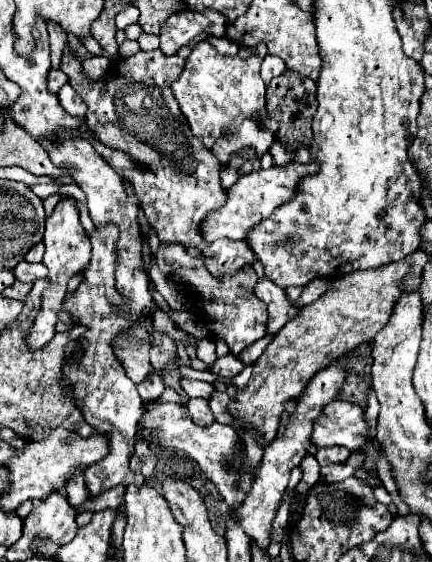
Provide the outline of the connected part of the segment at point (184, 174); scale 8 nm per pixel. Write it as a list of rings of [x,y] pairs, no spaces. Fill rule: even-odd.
[[[65,45],[61,69],[67,73],[71,87],[87,103],[87,129],[95,135],[95,139],[107,147],[117,147],[119,151],[131,155],[135,163],[143,163],[147,167],[145,173],[123,170],[119,174],[133,186],[149,225],[159,237],[159,243],[181,243],[187,247],[189,255],[203,259],[211,275],[219,277],[223,273],[239,271],[243,265],[253,263],[255,257],[245,241],[219,239],[215,243],[203,243],[203,235],[199,233],[199,223],[209,211],[219,209],[227,195],[219,183],[219,161],[207,147],[203,147],[203,143],[199,143],[199,139],[191,135],[187,125],[179,125],[183,123],[183,113],[173,111],[173,97],[167,101],[163,97],[165,87],[169,87],[183,71],[189,53],[189,47],[179,49],[171,57],[165,57],[159,49],[139,51],[129,59],[121,59],[117,65],[119,69],[109,67],[99,81],[91,83],[83,73],[83,61],[87,57],[73,53],[73,49]]]

